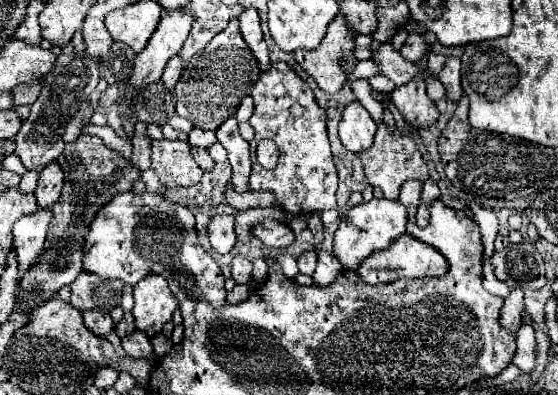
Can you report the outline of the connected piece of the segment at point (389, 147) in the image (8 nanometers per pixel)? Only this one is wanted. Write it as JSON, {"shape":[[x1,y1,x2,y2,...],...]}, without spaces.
{"shape":[[384,122,378,124,374,144,366,152,360,152,360,160,362,160,364,170,366,170,366,182,370,186,380,186,382,192,384,192,384,198,396,200,398,194,400,194,402,182,408,180,408,178,416,178,416,180,422,180,422,182,428,178,428,166,422,158,418,144,408,134,400,132,398,128,390,130]]}

